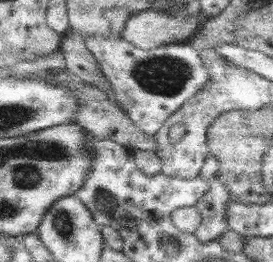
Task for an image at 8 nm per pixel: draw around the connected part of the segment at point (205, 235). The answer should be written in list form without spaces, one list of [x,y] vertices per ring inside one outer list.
[[[219,179],[209,181],[211,187],[195,204],[202,216],[202,223],[195,234],[201,242],[216,240],[224,231],[228,231],[228,218],[226,218],[227,203],[230,202],[228,188]]]

